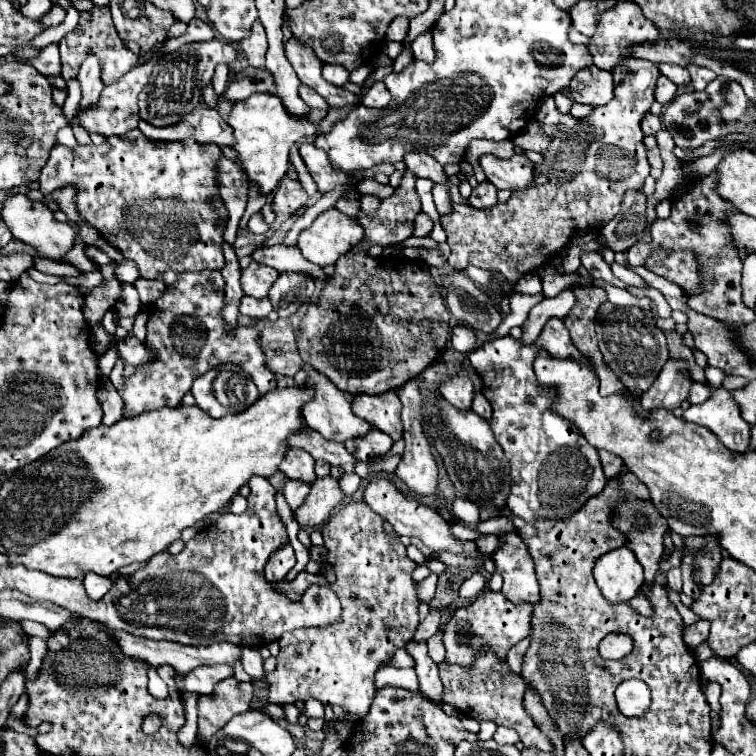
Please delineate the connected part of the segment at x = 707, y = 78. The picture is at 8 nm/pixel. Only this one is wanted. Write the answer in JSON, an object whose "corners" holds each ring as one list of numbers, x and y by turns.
{"corners":[[689,66,687,68,689,74,691,74,691,84,693,84,693,90,695,92,701,92,705,90,705,86,709,82,713,82,713,78,717,78,717,74,709,68,701,68,701,66]]}

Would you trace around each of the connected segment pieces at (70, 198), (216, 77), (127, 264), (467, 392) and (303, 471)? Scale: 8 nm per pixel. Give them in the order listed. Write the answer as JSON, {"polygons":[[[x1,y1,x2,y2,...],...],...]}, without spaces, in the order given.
{"polygons":[[[67,186,67,188,61,188,61,190,47,194,45,202,49,202,49,200,57,202,59,210,65,212,71,222,75,222,79,218,79,212,77,212,77,206,75,206,75,188,73,186]],[[217,66,211,82,213,82,213,88,215,88,215,92,217,92,219,96,225,92,227,80,229,80,229,66]],[[121,260,115,264,115,270,113,270,115,278,121,280,121,282,135,282,139,278,139,270,137,266,131,262,131,260]],[[453,376,449,378,449,382,445,382,445,386,441,386,441,396,449,400,453,406,457,406,459,410,467,410,471,408,473,382,461,376]],[[289,448,285,458,283,458,283,462,281,462,281,472,287,478,305,480,307,484,311,484,317,478,315,472,313,472,313,464,315,464,315,460,305,450]]]}

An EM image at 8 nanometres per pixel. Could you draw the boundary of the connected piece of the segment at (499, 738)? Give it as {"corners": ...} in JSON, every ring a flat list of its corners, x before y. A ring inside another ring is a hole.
{"corners":[[499,726,497,732,493,734,493,740,495,740,497,744,517,744,517,742,519,742,519,736,517,736,515,730,509,730,509,728]]}

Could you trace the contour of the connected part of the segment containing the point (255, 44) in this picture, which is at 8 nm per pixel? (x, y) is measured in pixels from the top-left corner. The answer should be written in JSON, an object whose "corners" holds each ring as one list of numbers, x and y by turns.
{"corners":[[257,20,253,24,253,34,251,38,243,40,239,44,245,60,249,66,257,68,257,70,265,70,265,50,267,50,267,38,265,38,265,30,261,26,261,22]]}

